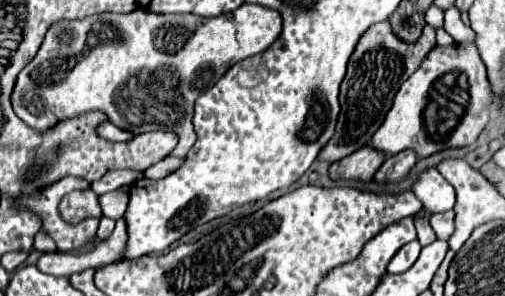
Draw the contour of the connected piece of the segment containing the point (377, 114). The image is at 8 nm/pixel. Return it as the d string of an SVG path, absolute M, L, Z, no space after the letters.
M389 21L375 23L373 27L369 27L369 31L359 39L359 43L349 59L347 75L341 83L341 93L339 93L341 115L337 119L335 135L329 139L329 143L325 143L317 161L335 163L335 161L351 155L353 151L365 147L369 143L369 139L373 137L373 133L377 131L377 127L383 123L401 83L421 65L421 59L425 59L425 55L433 47L435 47L435 29L429 25L425 25L423 35L415 45L401 43L393 35Z

